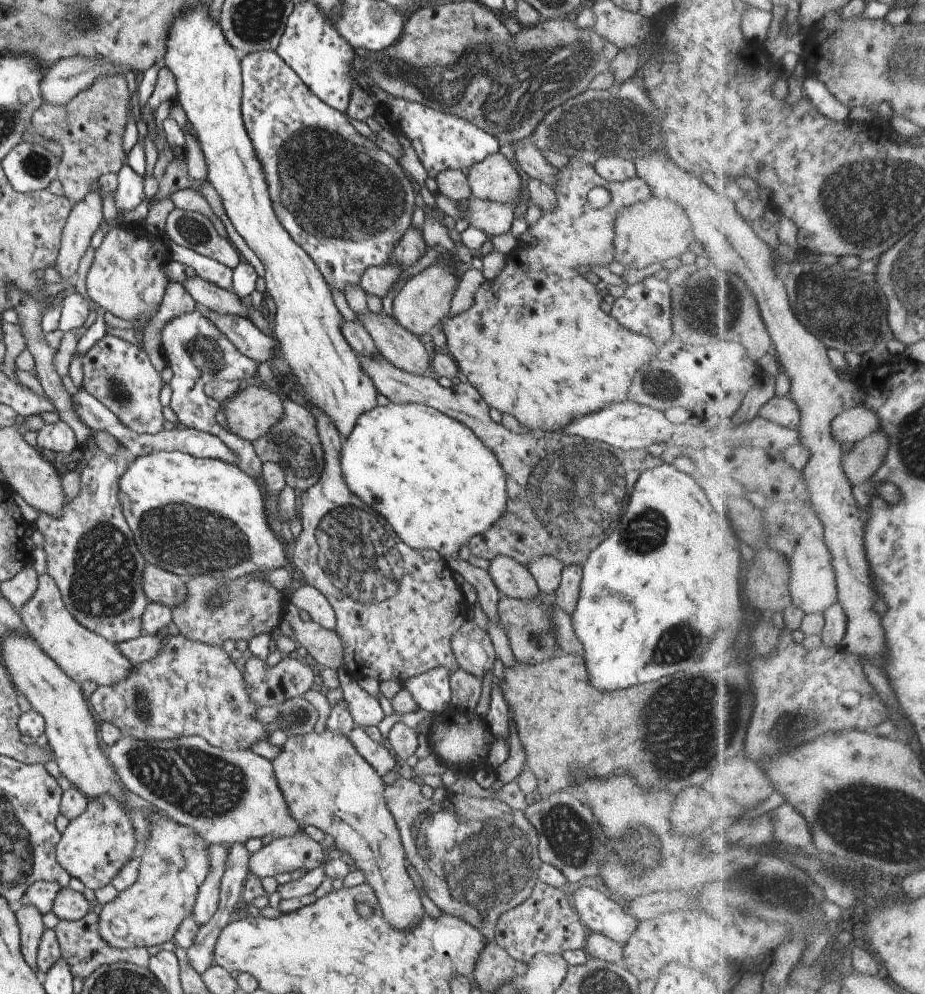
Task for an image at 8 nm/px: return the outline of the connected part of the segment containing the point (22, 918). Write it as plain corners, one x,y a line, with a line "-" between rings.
17,905
13,911
20,934
21,956
35,974
39,975
36,970
36,950
45,930
41,923
42,914
33,905

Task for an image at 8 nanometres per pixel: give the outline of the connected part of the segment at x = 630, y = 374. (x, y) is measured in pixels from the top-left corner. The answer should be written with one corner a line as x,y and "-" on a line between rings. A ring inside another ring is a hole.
567,157
570,161
569,167
563,170
556,170
556,184
551,187
553,190
553,198
555,202
551,205
551,210
542,212
539,220
528,228
529,236
536,240
535,244
524,243
521,246
515,246
505,258
505,266
498,276
490,281
484,280
474,292
474,301
471,306
465,308
457,316
447,318
444,322
443,333
445,336
445,352
449,353
458,371
465,376
465,380
469,383
479,394
480,398
485,401
488,407
495,408
501,414
510,414
519,422
524,430
531,431
551,431
553,433
559,432
568,425
573,419
597,412
611,403
626,400
626,392
628,386
632,383
637,369
648,362
658,352
659,345
653,343
651,340
641,334
633,334
631,331
625,330
609,313
605,313
599,309
598,304
602,298
598,296
594,284
590,284
589,280
583,278
585,272
592,265
607,266
613,260
613,225
615,215
620,208
627,205
647,200
652,196
649,185
639,177
627,179
622,183
610,183
604,178
601,178
587,163
583,163
574,157
-
591,188
605,188
610,194
610,201
602,208
595,209
587,202
587,192

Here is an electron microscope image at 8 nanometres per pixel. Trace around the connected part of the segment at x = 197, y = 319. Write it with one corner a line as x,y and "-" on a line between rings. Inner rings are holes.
195,310
173,318
165,325
161,330
160,348
159,354
165,366
171,368
172,372
168,382
171,391
168,406
177,416
179,426
197,429
219,438
238,456
235,465
255,480
259,480
262,462
257,458
251,443
230,433
215,421
218,402
204,393
205,383
209,381
238,381
243,384
244,380
249,380
255,374
258,364
243,356
209,319
197,314

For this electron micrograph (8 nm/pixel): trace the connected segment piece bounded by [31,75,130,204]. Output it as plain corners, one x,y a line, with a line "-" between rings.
121,75
112,77
99,77
84,91
79,91
71,100
65,104
47,104
37,110
32,116
31,128
40,134
45,141
56,141
62,148
61,162
58,164
57,180
59,180
65,198
71,203
79,202
88,190
96,185
101,174
113,172
117,174
123,166
123,155
121,150
121,136
127,120
127,103
129,92
125,79

